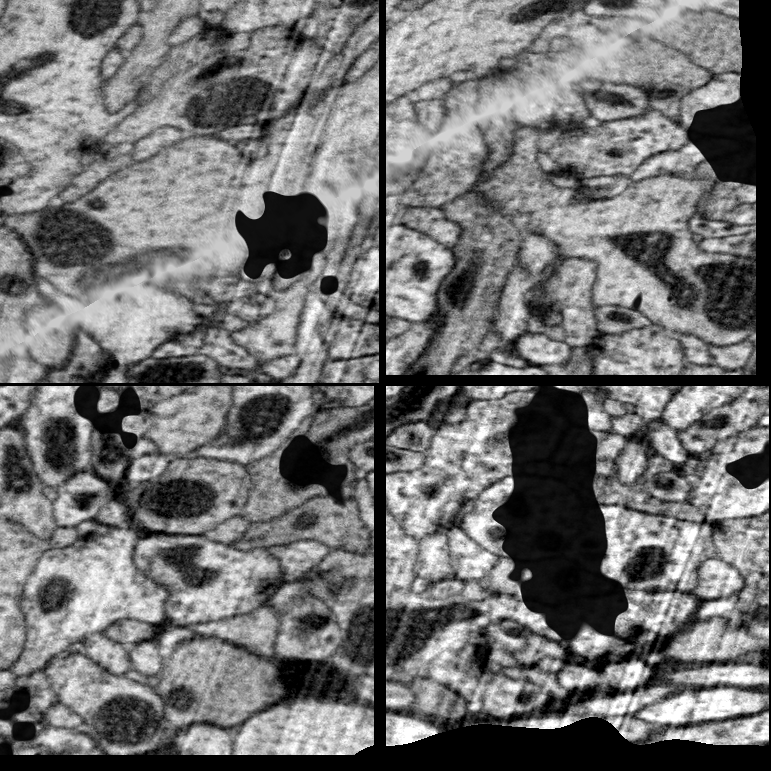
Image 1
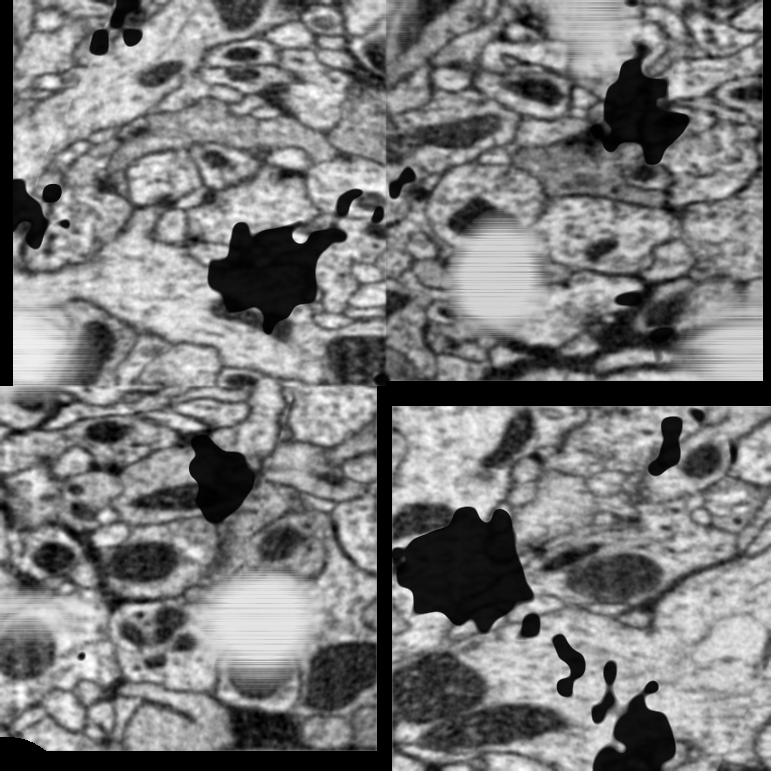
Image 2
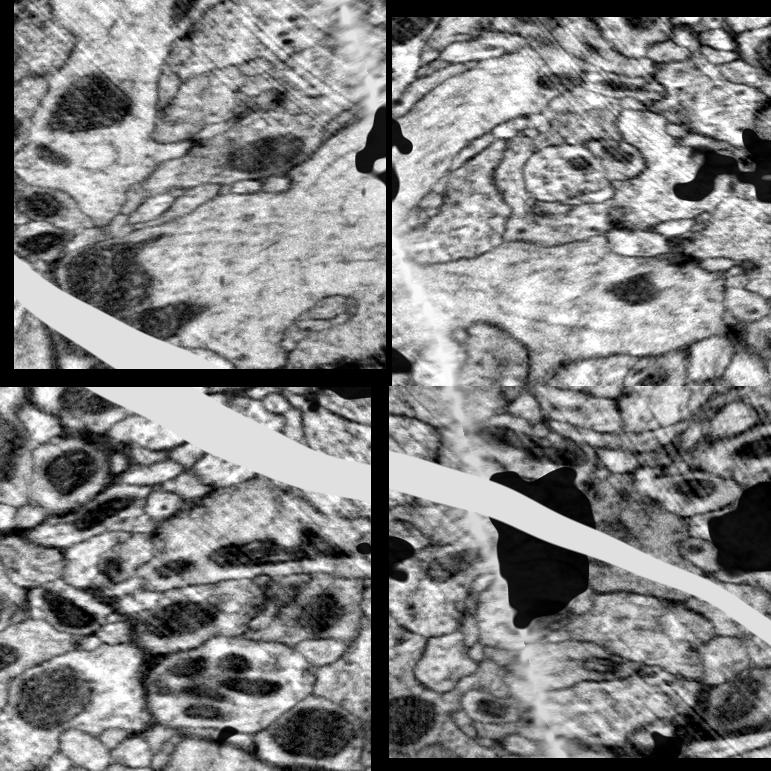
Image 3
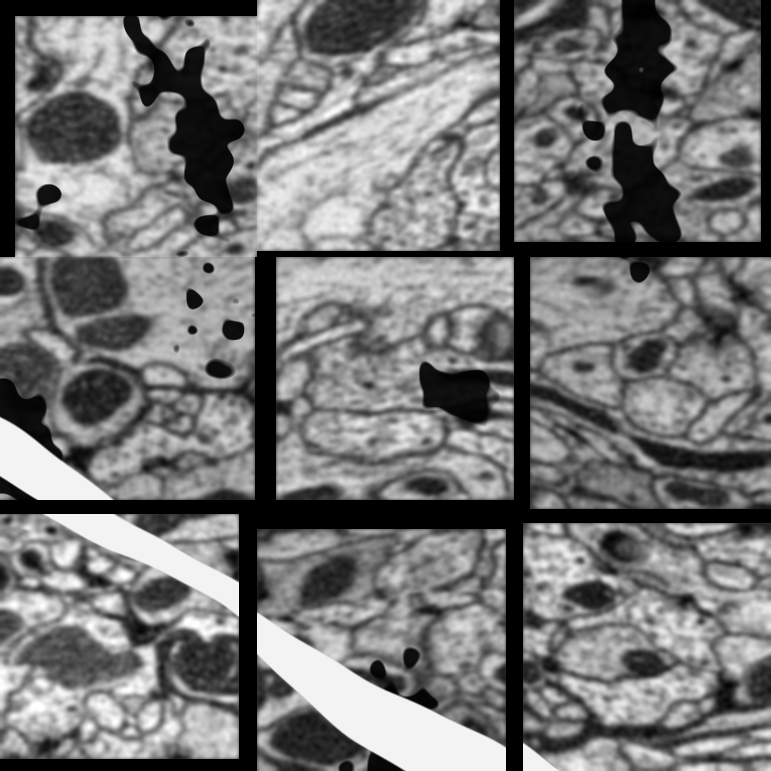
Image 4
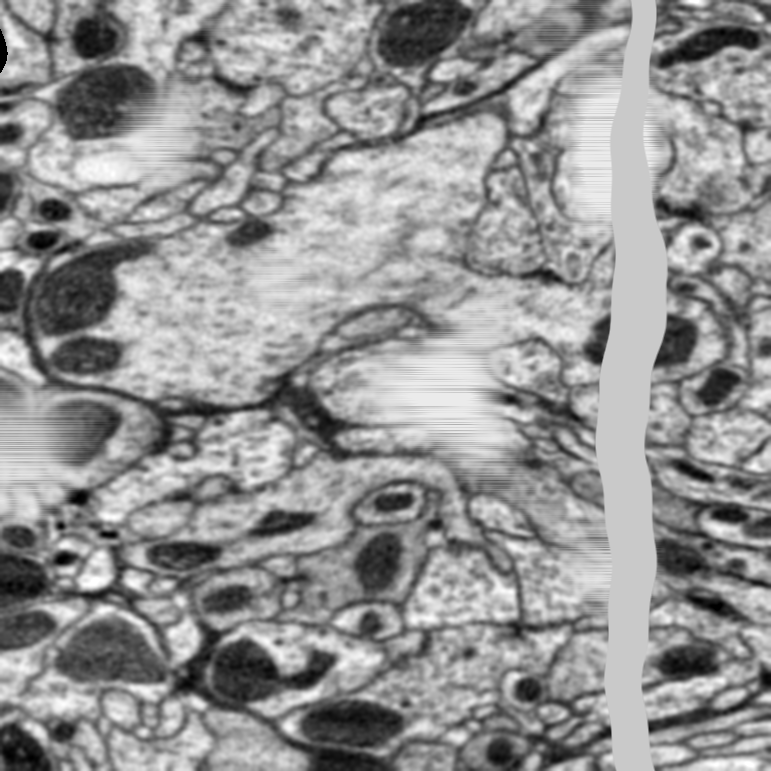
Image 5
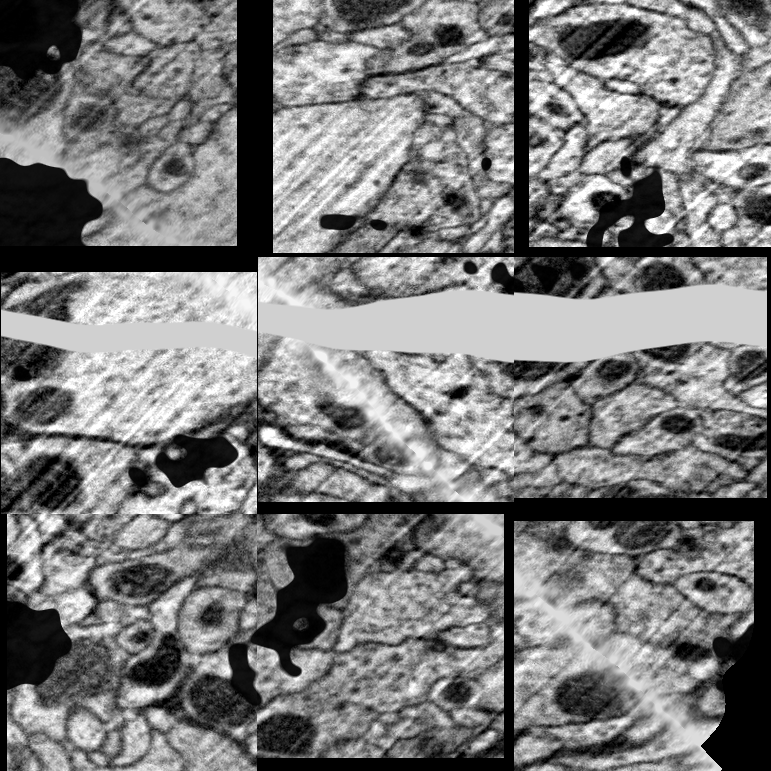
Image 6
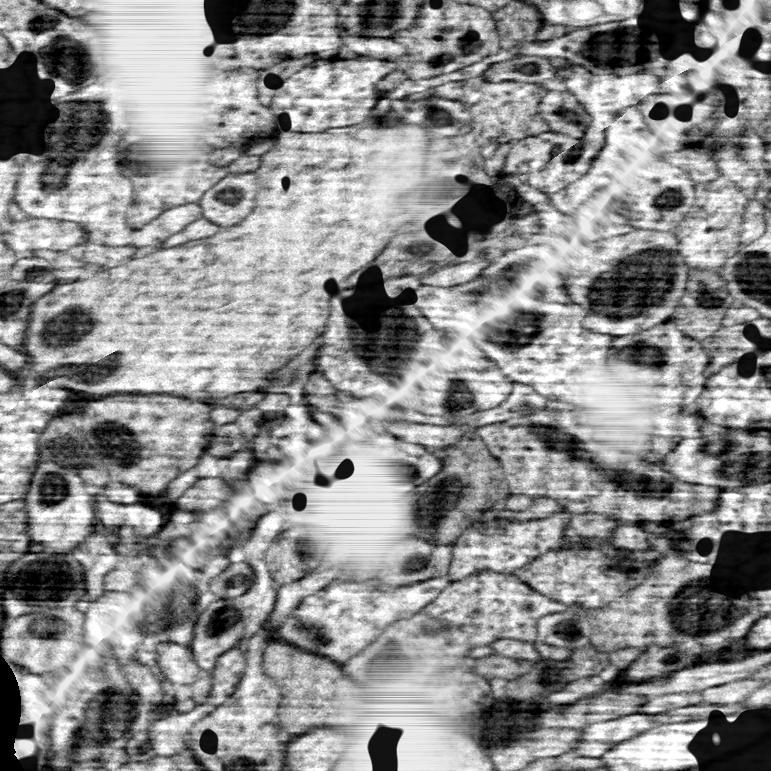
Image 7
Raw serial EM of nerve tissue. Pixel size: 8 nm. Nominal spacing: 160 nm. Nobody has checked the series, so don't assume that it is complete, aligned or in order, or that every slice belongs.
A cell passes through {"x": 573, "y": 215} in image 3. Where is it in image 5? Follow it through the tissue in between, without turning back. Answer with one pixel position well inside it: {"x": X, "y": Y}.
{"x": 572, "y": 252}

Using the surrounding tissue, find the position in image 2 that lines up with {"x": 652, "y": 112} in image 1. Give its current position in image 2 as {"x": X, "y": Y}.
{"x": 278, "y": 185}

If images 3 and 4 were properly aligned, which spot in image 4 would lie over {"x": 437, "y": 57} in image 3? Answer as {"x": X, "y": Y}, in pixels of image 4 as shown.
{"x": 400, "y": 60}

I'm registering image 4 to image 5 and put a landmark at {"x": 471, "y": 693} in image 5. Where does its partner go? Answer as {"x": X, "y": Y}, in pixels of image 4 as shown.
{"x": 447, "y": 662}

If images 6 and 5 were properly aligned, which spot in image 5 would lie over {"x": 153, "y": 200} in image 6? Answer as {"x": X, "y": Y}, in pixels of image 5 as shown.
{"x": 236, "y": 223}

